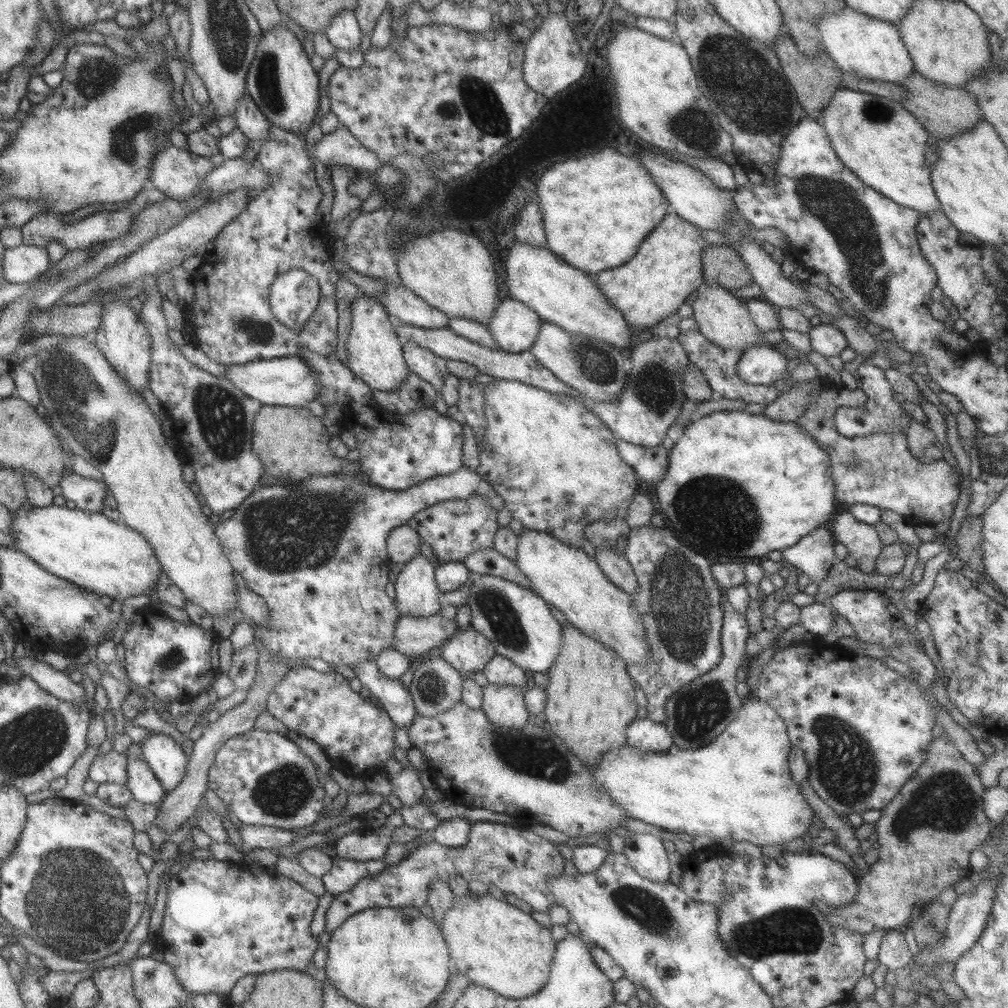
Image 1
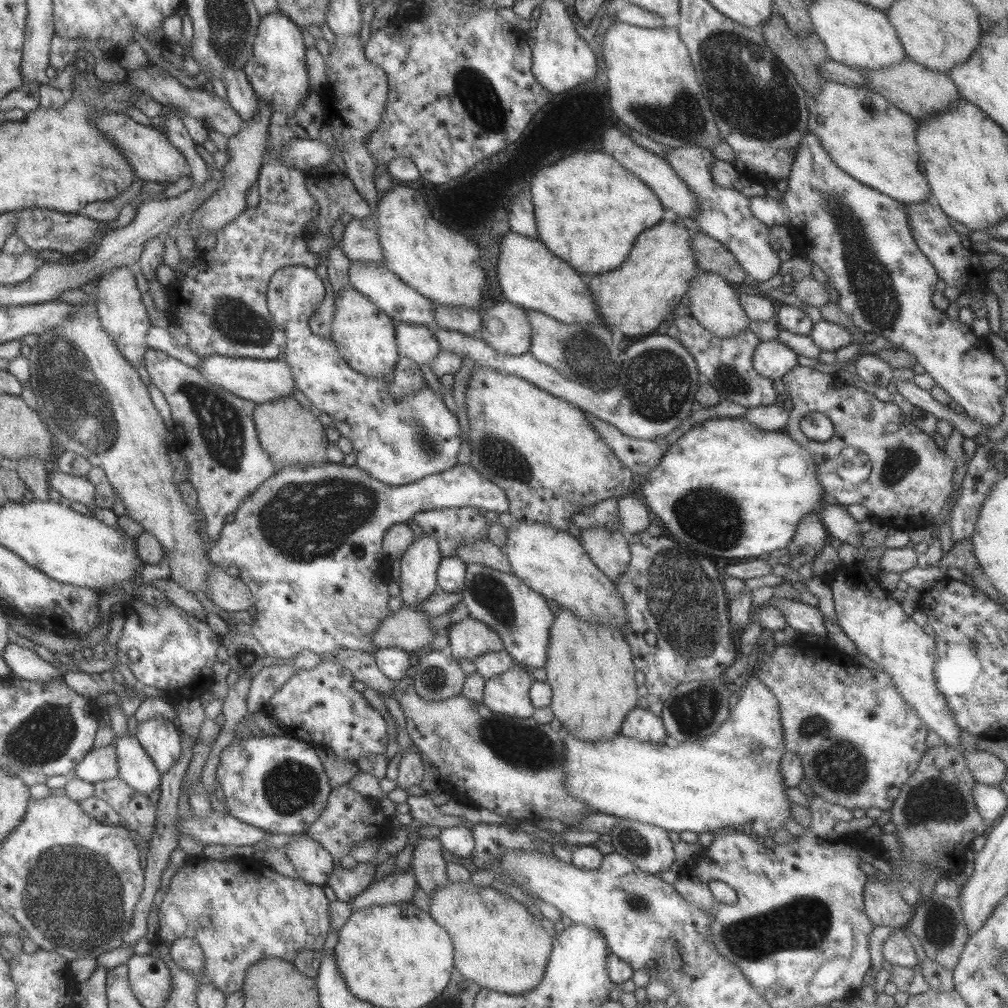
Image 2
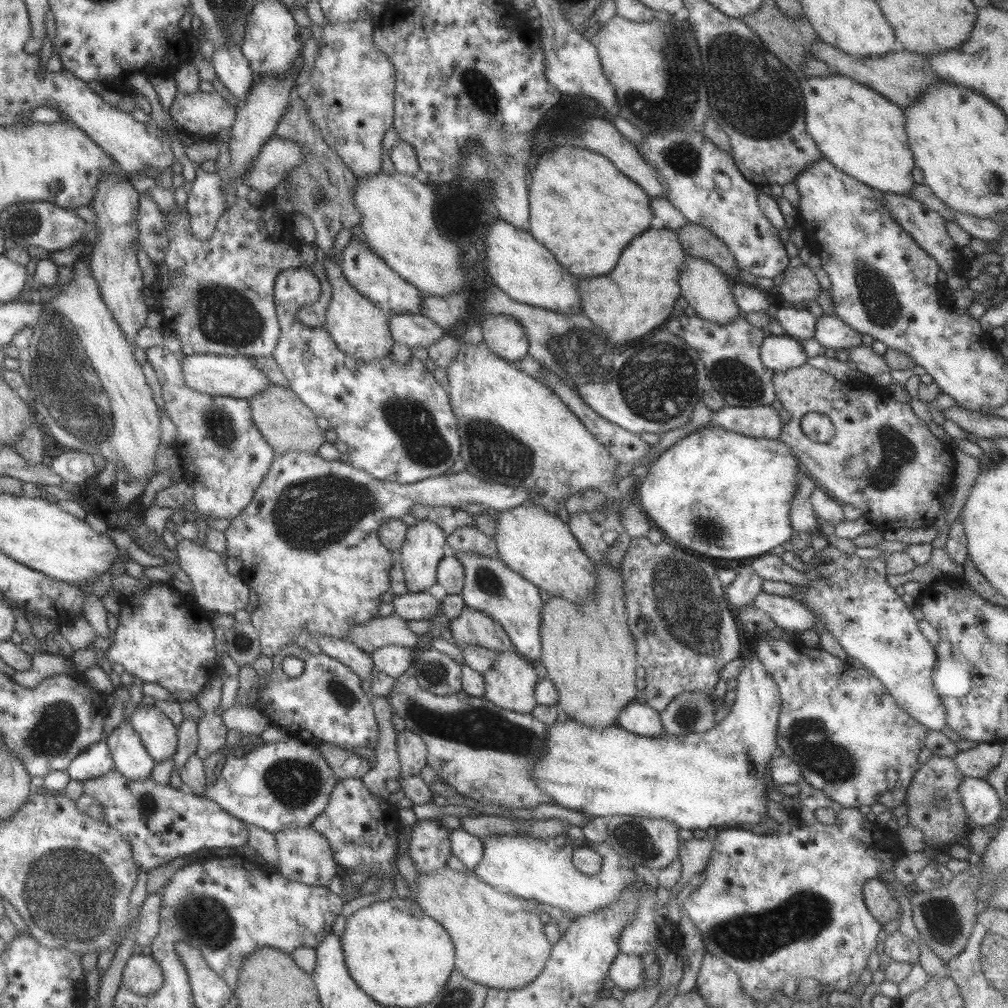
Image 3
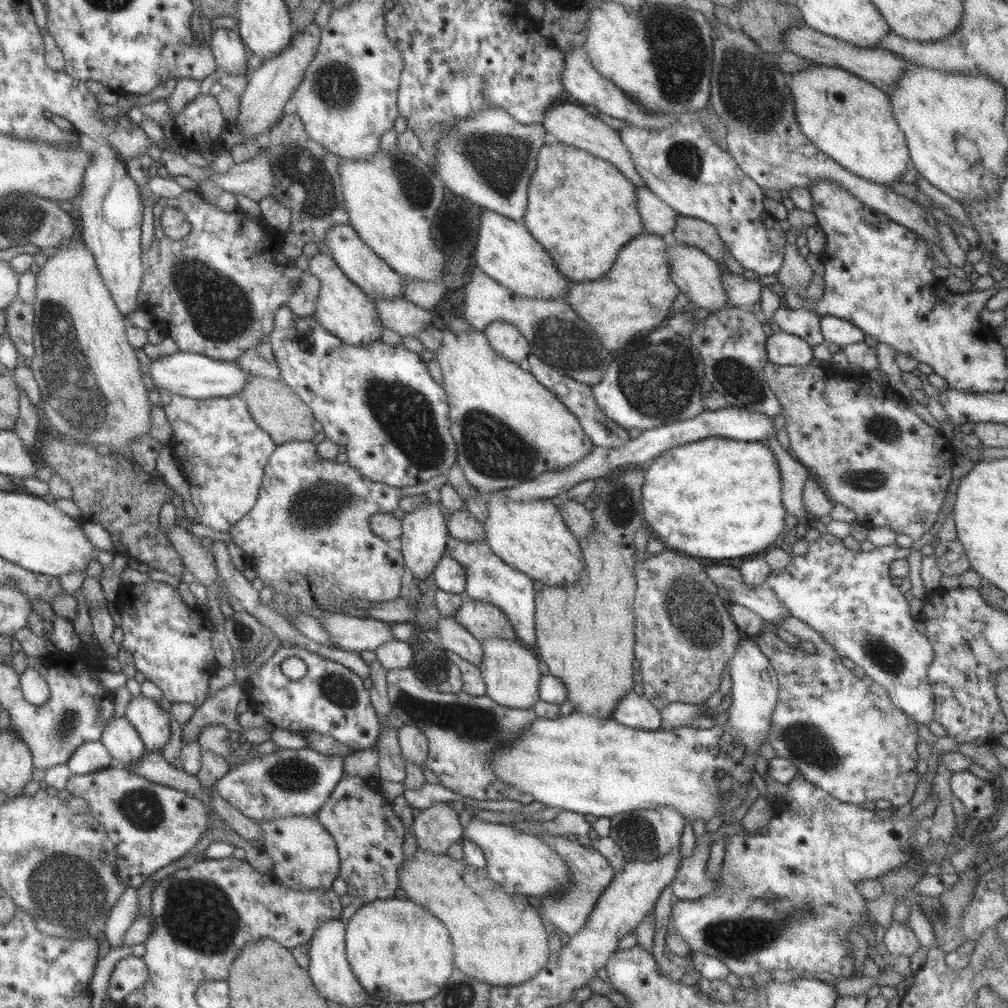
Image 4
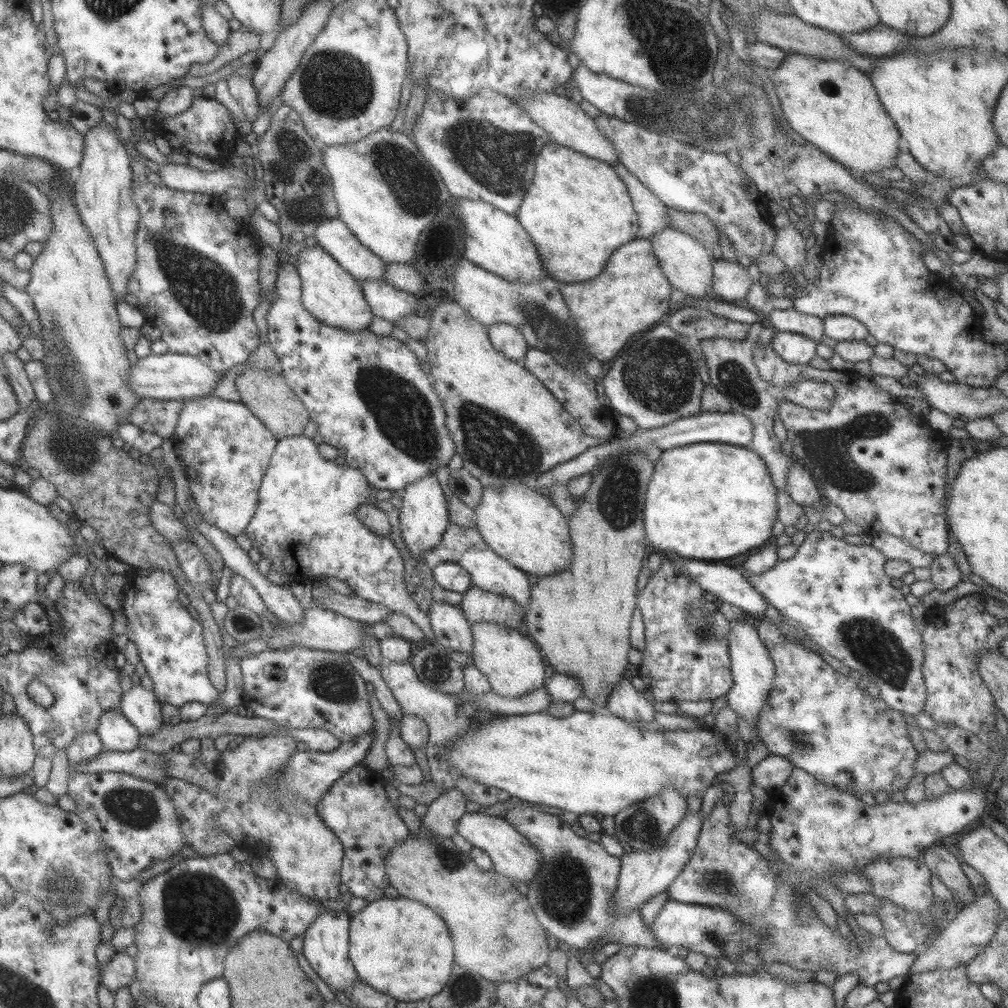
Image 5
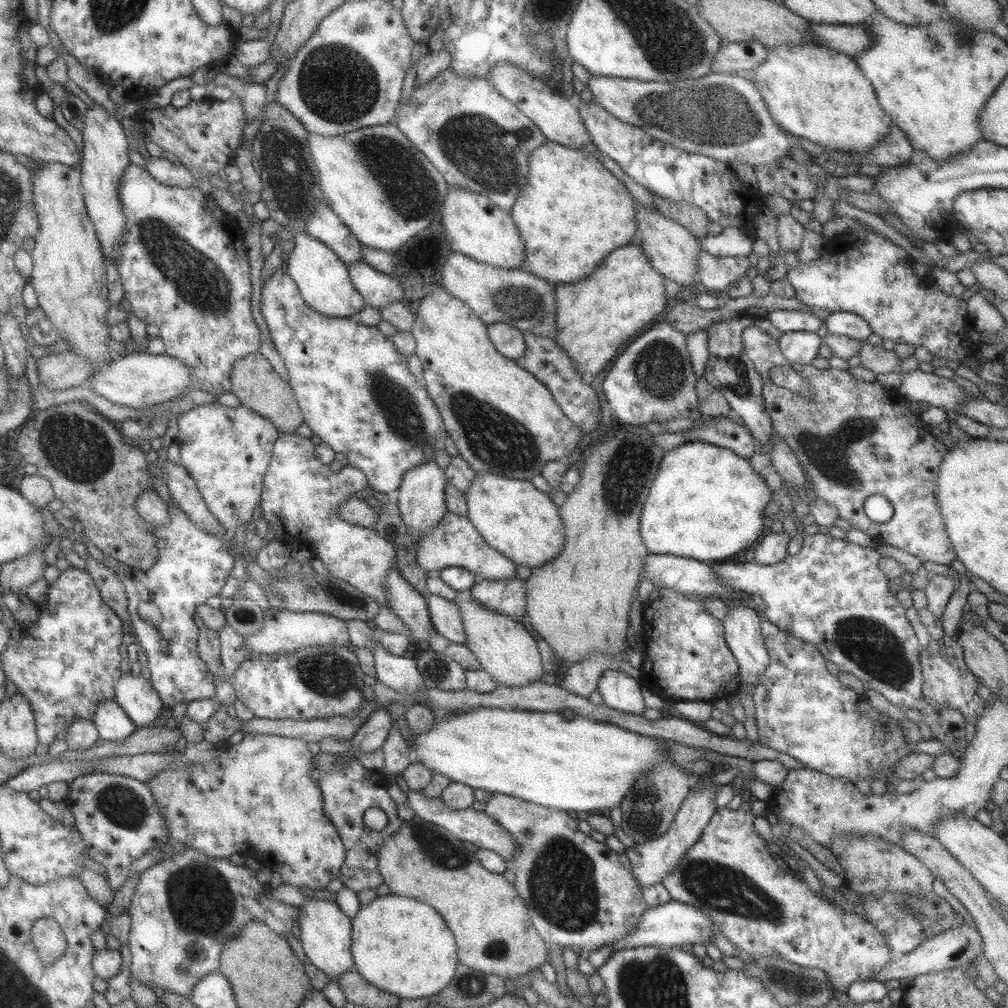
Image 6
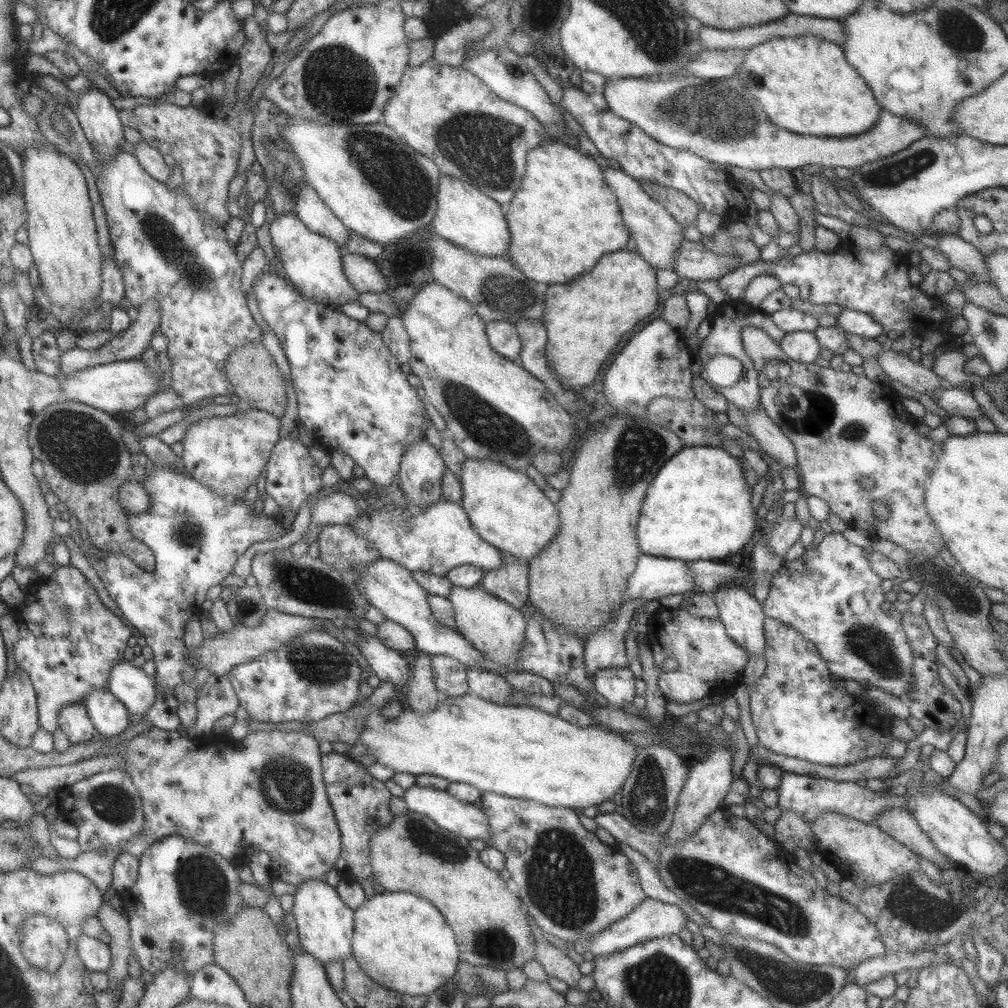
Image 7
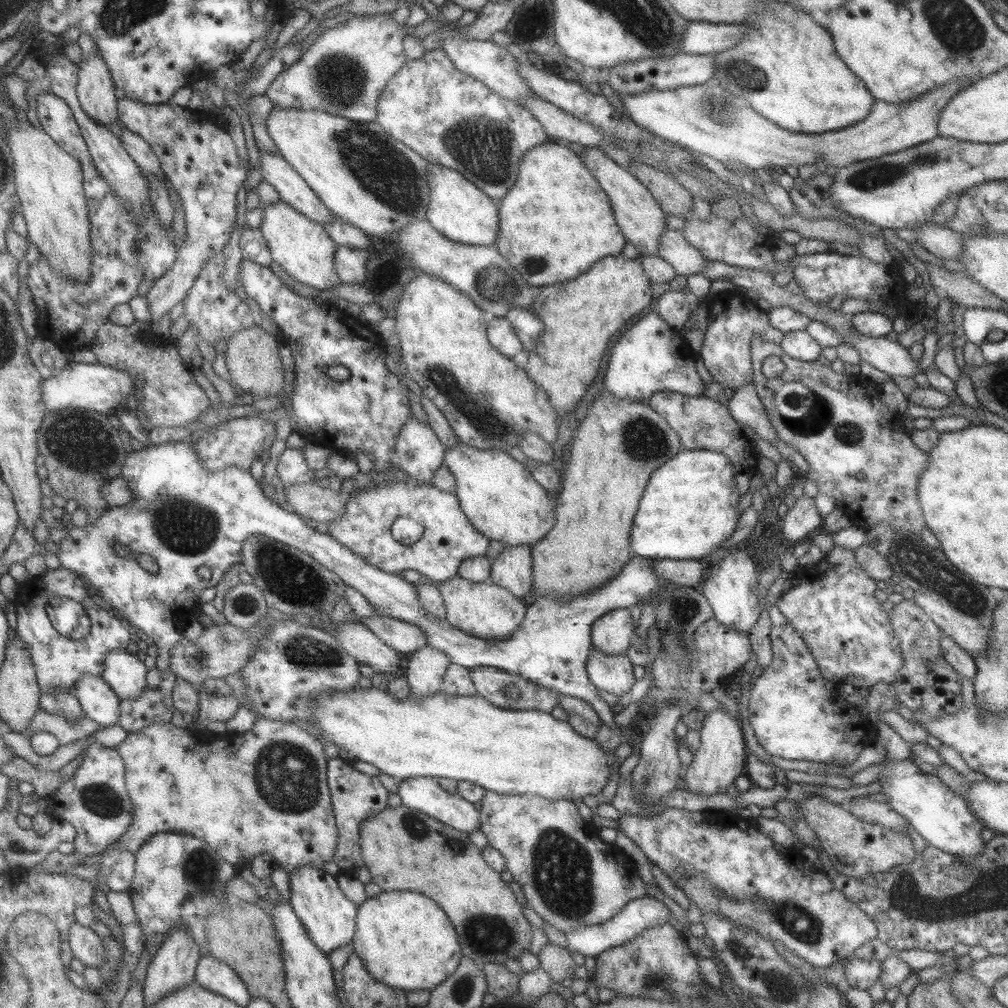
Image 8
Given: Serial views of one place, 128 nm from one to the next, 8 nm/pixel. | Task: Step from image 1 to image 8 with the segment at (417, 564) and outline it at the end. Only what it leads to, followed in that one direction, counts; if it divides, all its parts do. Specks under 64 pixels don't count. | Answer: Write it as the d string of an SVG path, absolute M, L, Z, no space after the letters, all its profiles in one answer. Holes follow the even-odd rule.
M415 417L405 421L395 436L394 462L405 471L407 480L415 483L431 483L431 475L444 462L444 448L428 424L418 422Z

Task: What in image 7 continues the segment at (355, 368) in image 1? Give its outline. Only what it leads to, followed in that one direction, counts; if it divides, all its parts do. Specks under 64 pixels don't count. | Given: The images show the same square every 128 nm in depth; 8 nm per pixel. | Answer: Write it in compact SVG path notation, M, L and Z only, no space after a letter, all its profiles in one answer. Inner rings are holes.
M293 213L276 214L268 230L278 269L297 287L297 292L302 297L310 301L325 299L333 303L331 307L338 309L341 309L343 304L356 300L358 292L347 283L342 272L343 250L330 238L310 232Z

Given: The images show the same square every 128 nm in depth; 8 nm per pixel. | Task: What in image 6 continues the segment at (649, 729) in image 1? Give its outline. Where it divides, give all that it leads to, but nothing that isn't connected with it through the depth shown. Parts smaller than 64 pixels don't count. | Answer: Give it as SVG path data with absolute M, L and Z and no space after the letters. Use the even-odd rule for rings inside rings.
M618 670L602 672L596 686L602 704L619 712L641 716L645 710L640 682Z

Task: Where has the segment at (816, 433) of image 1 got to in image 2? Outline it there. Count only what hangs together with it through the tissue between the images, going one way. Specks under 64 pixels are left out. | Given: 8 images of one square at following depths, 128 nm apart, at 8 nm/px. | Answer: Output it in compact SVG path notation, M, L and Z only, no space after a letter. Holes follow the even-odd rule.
M794 366L780 378L783 381L785 403L788 407L789 418L783 428L789 438L793 438L799 446L802 446L811 454L815 462L815 474L824 490L835 498L837 505L861 504L871 512L870 525L893 526L903 528L921 528L921 518L935 518L951 493L951 478L956 463L952 458L941 451L931 437L921 431L911 418L901 412L893 401L882 402L871 393L855 389L855 386L836 382L834 373L823 374L814 367ZM809 412L820 412L829 418L833 427L833 435L827 441L808 439L799 428L799 421ZM853 446L857 450L868 455L871 462L870 473L866 480L857 484L850 483L837 476L834 459L839 455L843 447Z

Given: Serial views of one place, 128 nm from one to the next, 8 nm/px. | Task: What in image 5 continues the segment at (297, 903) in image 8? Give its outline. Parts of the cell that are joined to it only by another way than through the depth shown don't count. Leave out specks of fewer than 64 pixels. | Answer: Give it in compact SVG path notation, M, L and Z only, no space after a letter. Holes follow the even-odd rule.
M327 911L319 913L317 918L309 924L303 933L302 954L317 976L330 988L331 991L341 990L351 987L353 983L359 981L353 963L349 960L349 939L348 926L350 915L345 911Z

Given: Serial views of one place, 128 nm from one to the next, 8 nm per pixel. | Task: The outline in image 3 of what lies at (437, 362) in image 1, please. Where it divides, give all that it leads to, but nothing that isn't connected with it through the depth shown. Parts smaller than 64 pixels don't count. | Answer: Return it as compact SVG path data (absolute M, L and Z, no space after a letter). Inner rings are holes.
M390 314L388 324L391 338L395 343L401 343L411 348L429 346L429 343L440 339L444 334L443 328L429 318L419 314Z

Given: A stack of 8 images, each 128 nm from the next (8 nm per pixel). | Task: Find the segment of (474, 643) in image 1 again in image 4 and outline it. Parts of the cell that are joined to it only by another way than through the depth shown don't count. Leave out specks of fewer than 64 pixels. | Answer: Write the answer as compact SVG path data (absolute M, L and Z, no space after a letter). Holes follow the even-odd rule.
M464 598L453 618L479 642L489 637L507 641L516 639L515 631L505 613L493 604Z

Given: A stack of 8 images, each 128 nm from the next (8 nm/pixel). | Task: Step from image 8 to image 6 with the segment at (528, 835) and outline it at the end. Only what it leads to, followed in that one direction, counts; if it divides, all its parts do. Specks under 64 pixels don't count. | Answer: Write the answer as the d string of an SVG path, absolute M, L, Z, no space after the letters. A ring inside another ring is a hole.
M491 793L483 812L490 816L513 838L514 854L506 869L515 875L513 886L525 902L527 914L537 934L550 946L578 946L585 953L619 941L631 927L637 925L647 904L641 896L641 887L631 875L631 864L625 854L610 850L605 843L593 840L577 829L577 819L567 811L545 808L541 805Z

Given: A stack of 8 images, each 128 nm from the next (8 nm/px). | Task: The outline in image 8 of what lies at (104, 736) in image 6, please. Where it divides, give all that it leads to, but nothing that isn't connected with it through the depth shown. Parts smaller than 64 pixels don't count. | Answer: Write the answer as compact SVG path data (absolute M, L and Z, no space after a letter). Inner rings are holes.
M81 674L73 691L83 715L101 728L117 725L120 698L100 676Z

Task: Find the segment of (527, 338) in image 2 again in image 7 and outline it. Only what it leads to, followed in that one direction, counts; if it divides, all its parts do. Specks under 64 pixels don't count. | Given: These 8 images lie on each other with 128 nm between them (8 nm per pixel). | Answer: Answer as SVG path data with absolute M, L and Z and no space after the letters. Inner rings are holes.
M489 321L484 329L490 347L495 352L511 361L519 357L521 340L513 323Z

